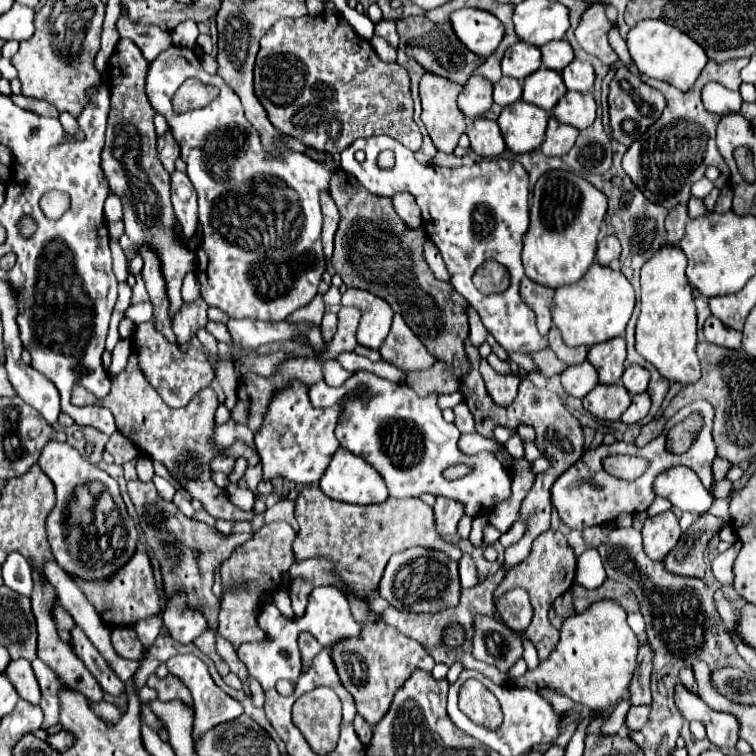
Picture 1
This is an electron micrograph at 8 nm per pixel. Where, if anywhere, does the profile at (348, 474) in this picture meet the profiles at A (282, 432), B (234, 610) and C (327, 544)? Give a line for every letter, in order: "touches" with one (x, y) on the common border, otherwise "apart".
A: touches (328, 465)
B: apart
C: touches (347, 502)

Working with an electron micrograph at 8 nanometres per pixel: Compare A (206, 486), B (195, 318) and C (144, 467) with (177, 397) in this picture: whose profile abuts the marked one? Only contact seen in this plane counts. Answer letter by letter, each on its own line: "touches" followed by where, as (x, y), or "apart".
A: touches (157, 390)
B: touches (178, 346)
C: apart

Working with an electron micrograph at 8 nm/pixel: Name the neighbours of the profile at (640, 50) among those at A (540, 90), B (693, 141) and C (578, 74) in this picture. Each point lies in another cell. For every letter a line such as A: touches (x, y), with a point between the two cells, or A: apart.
A: apart
B: touches (673, 85)
C: apart

